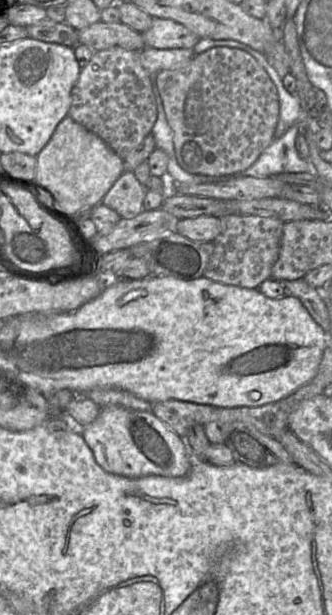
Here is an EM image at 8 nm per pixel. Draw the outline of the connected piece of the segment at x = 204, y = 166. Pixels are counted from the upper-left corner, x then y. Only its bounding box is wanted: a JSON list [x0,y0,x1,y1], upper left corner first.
[156,47,279,176]

